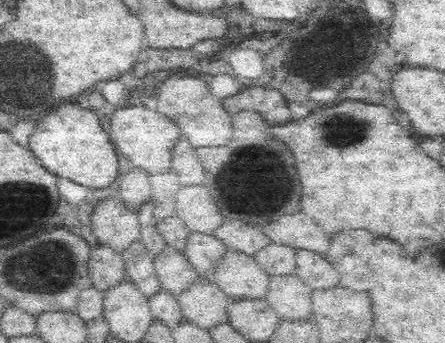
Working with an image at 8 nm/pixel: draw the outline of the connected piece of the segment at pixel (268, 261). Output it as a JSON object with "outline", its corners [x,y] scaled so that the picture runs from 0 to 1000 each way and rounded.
{"outline":[[[602,711],[566,746],[602,799],[661,799],[665,752],[661,752],[661,729],[647,717]]]}

